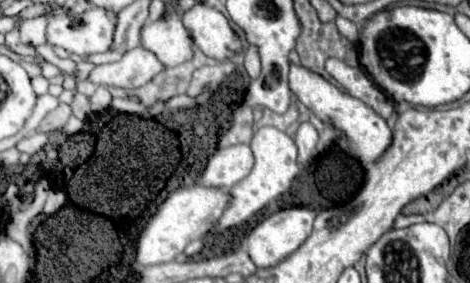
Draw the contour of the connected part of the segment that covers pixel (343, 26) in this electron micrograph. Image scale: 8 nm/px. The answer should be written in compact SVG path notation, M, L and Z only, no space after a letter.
M338 16L338 18L336 18L336 26L338 26L340 34L346 36L350 42L358 42L358 28L356 28L354 22L350 22L350 20Z

